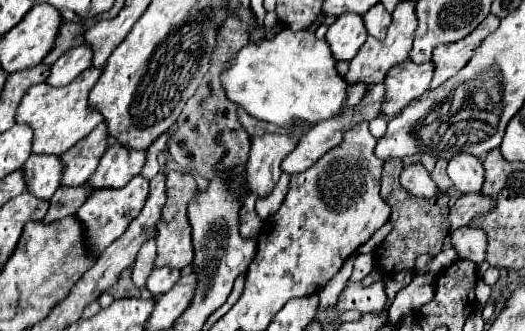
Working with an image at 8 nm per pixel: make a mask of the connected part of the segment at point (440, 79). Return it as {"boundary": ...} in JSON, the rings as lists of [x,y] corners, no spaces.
{"boundary":[[[488,16],[476,30],[472,30],[472,34],[468,34],[466,38],[458,40],[458,42],[450,42],[450,44],[440,44],[434,48],[434,78],[430,82],[430,90],[438,88],[440,84],[444,84],[448,78],[452,78],[456,72],[460,72],[460,68],[466,66],[466,62],[470,60],[470,56],[474,54],[474,48],[498,28],[500,20],[496,16]]]}

